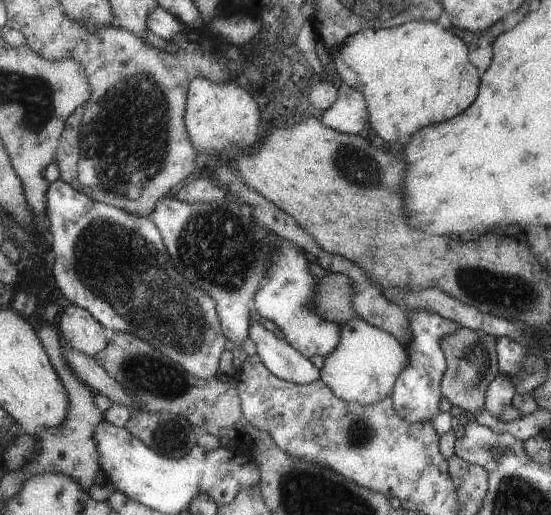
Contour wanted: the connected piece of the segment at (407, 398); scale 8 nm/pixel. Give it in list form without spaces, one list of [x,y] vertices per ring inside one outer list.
[[[426,309],[405,310],[410,341],[402,346],[406,349],[407,366],[404,367],[403,371],[400,371],[399,378],[396,379],[388,397],[391,399],[395,411],[403,419],[406,419],[407,423],[421,423],[431,421],[439,413],[438,401],[442,396],[439,386],[447,369],[441,342],[446,335],[460,329],[460,325],[444,319],[443,316],[434,311],[426,311]]]

